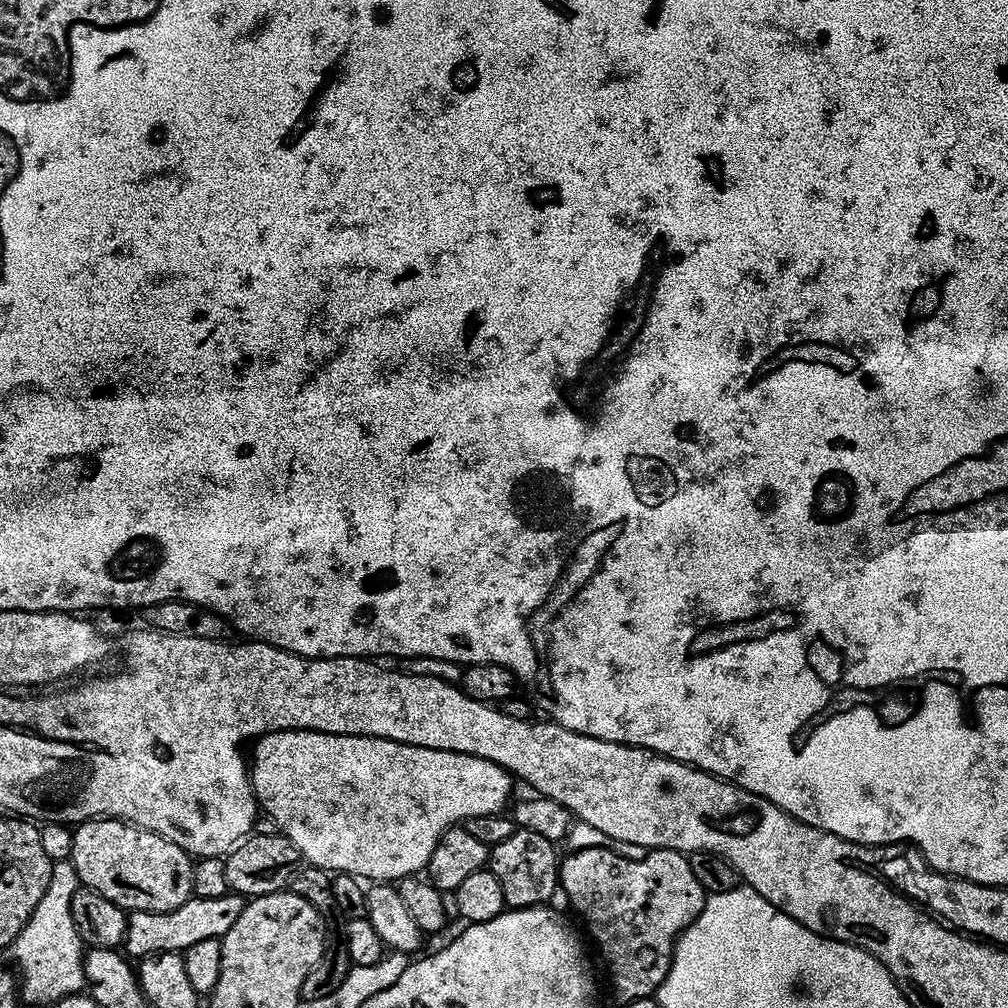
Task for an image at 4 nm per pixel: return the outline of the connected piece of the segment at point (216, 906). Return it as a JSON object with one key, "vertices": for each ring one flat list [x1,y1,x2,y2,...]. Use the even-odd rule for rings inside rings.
{"vertices":[[239,894,222,896,193,895,181,908,169,912,133,912,128,916,128,928,124,931,123,947,129,957,143,958,156,952,179,952,202,942,202,938,219,938,234,926,238,914,242,914,245,897]]}

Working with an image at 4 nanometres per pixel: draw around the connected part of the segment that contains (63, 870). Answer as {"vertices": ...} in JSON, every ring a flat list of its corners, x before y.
{"vertices":[[71,859,53,861,42,901,38,902,34,914,27,920,26,926,10,947,10,954,20,970,18,996,23,1003,54,1004,85,989,84,946,73,924,69,908,73,894,79,887,77,871,74,870]]}

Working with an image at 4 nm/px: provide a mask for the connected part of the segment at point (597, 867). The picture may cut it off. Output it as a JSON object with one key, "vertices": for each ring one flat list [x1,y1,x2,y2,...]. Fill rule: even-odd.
{"vertices":[[611,847,578,848,559,861,558,888,568,904,584,919,602,959,608,963,612,984,620,991,621,1001,652,996,668,974,672,964,672,949,680,935,698,918,704,908,706,893,694,878,689,857,673,848,654,848,636,860,618,856]]}

